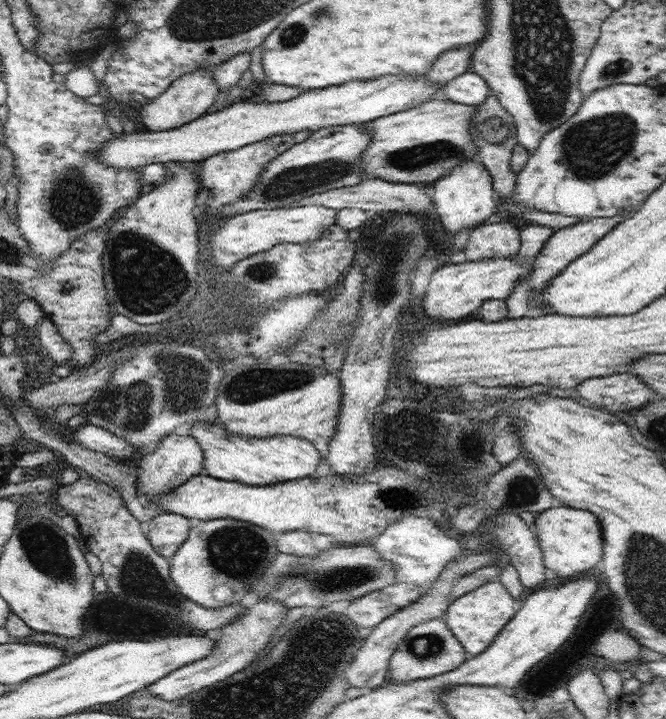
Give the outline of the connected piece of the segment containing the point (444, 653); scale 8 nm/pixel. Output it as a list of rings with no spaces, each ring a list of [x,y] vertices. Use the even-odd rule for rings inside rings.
[[[444,618],[412,626],[389,660],[388,680],[408,683],[444,674],[458,668],[466,660],[466,650],[448,628]]]

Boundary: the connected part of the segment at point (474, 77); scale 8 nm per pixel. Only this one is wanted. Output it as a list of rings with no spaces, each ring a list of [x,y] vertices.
[[[466,71],[444,85],[441,94],[452,102],[481,105],[489,95],[490,86],[479,74]]]

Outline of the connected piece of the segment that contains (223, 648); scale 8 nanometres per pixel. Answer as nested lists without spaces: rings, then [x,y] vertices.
[[[259,598],[256,604],[246,607],[237,618],[221,628],[222,634],[214,643],[210,655],[168,673],[158,682],[149,685],[148,693],[167,701],[178,701],[192,692],[200,691],[236,674],[240,668],[246,668],[266,648],[266,644],[272,640],[272,636],[287,618],[288,610],[289,608],[278,599]]]

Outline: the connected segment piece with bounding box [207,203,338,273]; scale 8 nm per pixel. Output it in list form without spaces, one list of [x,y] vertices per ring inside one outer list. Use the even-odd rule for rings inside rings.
[[[309,203],[235,214],[214,232],[207,247],[212,250],[216,266],[227,273],[234,263],[264,250],[270,250],[273,246],[284,243],[302,244],[320,238],[324,230],[328,230],[332,224],[337,224],[337,212],[334,208]]]

